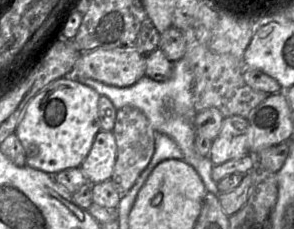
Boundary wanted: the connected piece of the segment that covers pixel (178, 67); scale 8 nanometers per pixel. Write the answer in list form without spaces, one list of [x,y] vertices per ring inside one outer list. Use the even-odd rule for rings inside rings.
[[[184,58],[173,62],[172,77],[165,82],[155,81],[145,75],[129,87],[115,87],[91,78],[77,77],[76,79],[91,87],[99,95],[110,99],[117,110],[124,106],[133,106],[141,110],[156,133],[163,133],[176,142],[183,154],[183,160],[195,169],[206,191],[215,195],[219,193],[217,183],[212,178],[214,165],[209,157],[200,156],[194,147],[194,120],[197,112],[193,104],[193,70]],[[167,102],[172,102],[172,108],[167,107]]]

